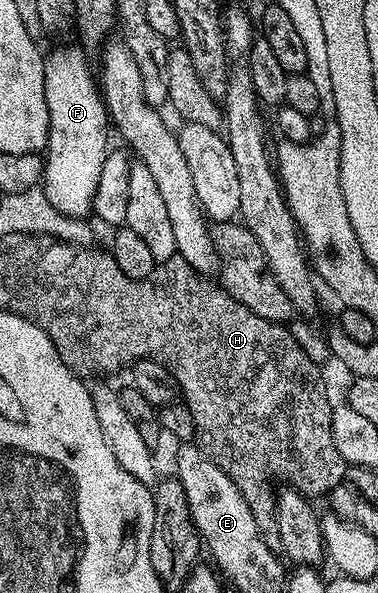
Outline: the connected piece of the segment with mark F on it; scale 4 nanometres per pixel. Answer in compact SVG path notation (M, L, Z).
M57 47L45 55L45 96L49 110L49 145L44 152L43 186L47 201L59 213L78 221L93 210L95 189L99 189L99 175L110 150L111 120L105 110L103 91L89 68L90 56L86 48Z

